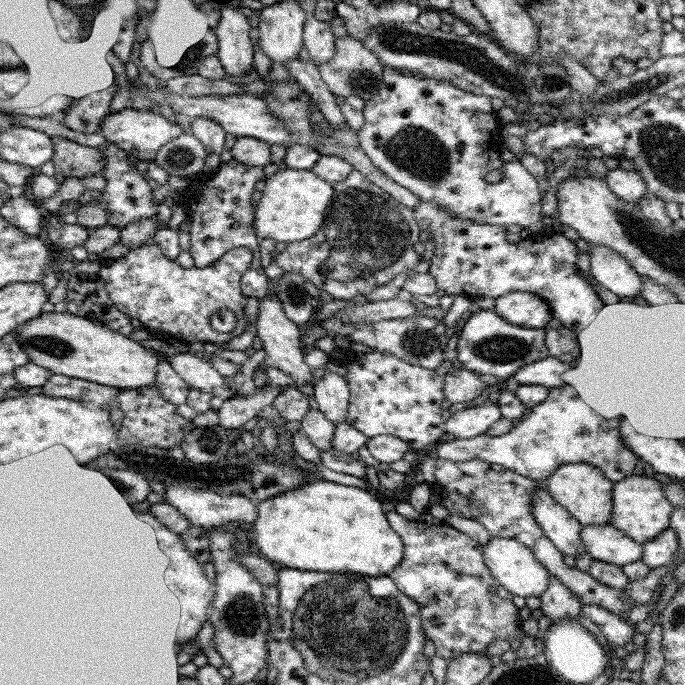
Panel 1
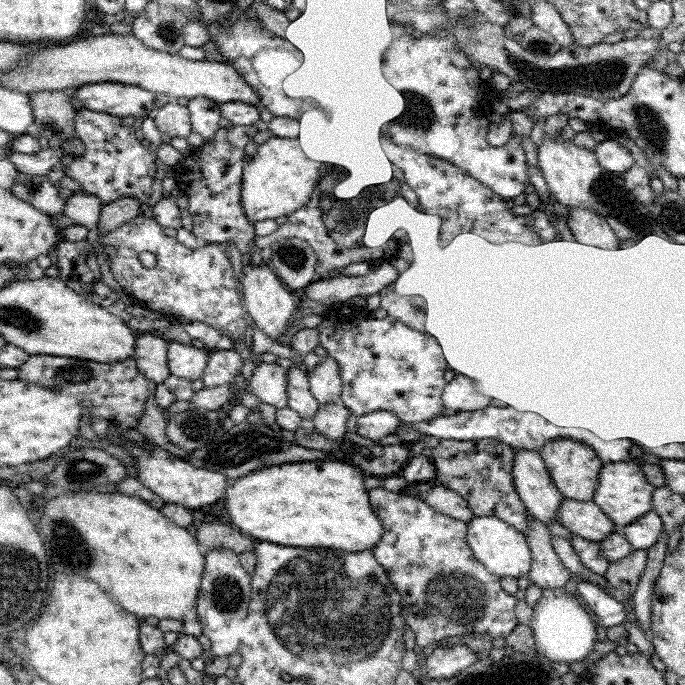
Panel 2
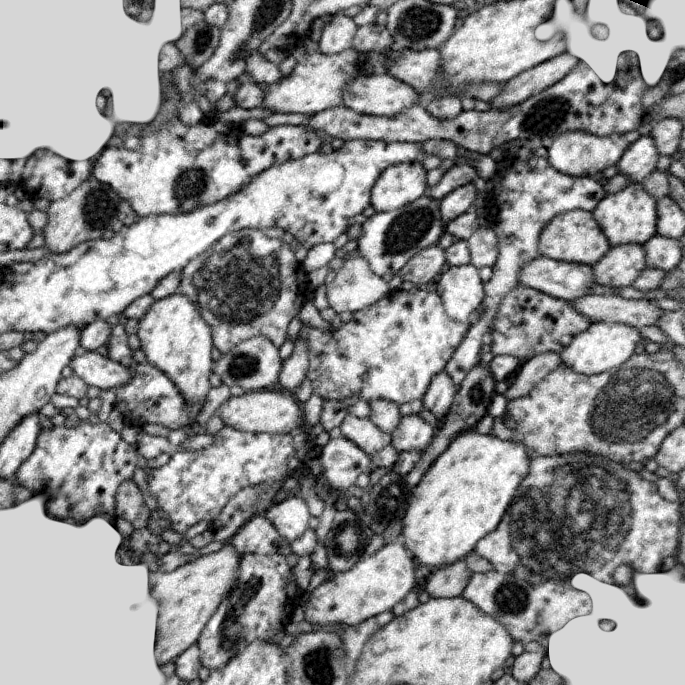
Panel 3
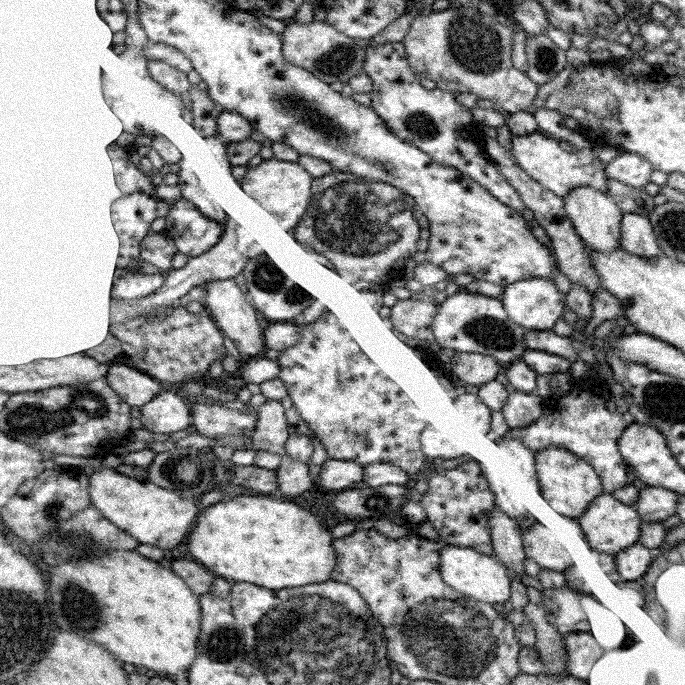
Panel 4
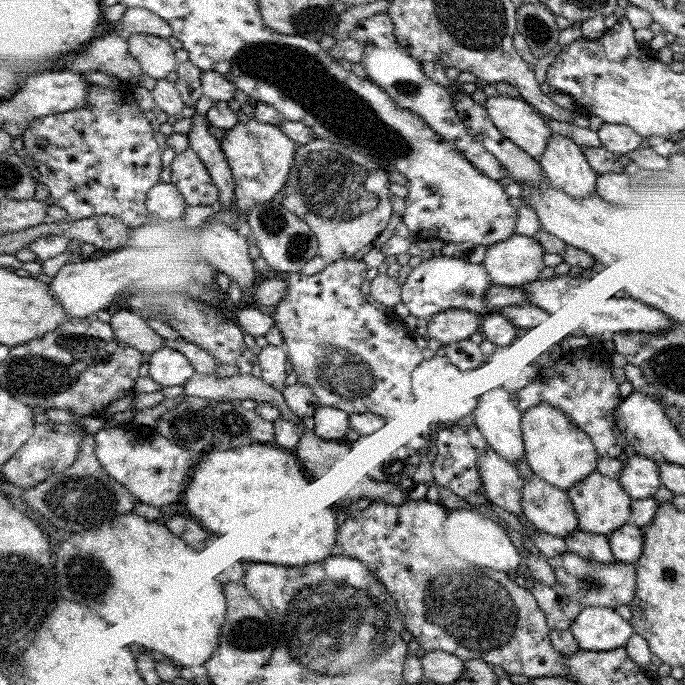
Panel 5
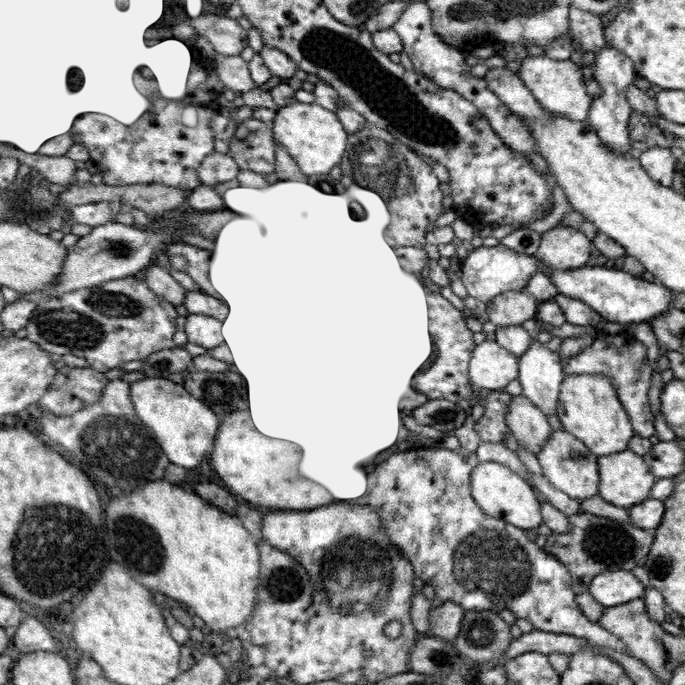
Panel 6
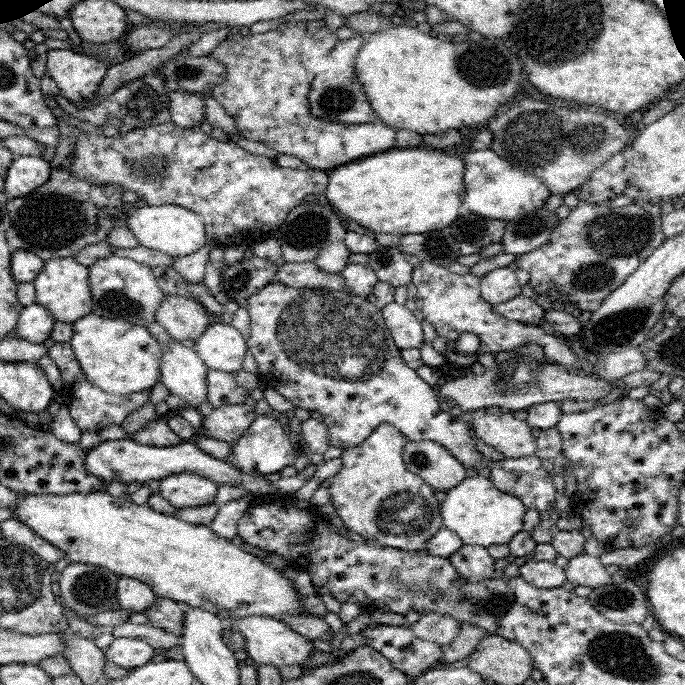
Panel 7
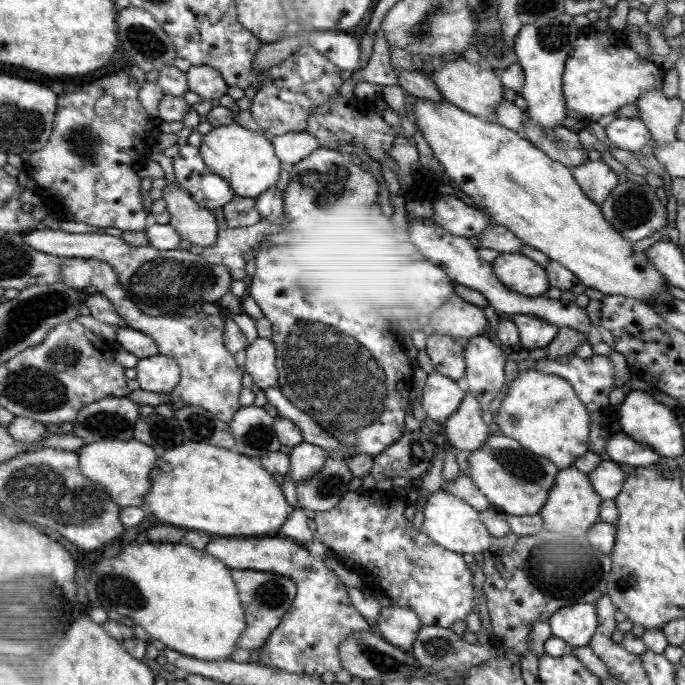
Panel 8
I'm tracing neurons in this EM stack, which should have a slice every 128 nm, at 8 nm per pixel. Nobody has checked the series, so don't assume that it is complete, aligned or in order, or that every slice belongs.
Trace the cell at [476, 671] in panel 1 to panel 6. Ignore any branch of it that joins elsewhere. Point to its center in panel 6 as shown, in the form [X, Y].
[447, 620]

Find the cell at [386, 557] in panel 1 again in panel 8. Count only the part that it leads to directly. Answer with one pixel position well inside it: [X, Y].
[197, 487]

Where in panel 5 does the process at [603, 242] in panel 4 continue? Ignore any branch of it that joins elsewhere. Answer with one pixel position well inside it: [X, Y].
[563, 162]

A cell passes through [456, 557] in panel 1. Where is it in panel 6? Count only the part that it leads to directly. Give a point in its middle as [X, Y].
[426, 497]

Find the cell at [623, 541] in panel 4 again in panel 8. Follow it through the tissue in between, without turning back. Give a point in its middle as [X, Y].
[572, 509]

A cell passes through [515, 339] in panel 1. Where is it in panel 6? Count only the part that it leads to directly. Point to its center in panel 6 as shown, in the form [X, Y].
[487, 272]

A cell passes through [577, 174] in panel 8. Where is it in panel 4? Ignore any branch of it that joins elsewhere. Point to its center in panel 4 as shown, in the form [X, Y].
[637, 238]

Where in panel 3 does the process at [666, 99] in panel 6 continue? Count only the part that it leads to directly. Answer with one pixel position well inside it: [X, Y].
[338, 35]

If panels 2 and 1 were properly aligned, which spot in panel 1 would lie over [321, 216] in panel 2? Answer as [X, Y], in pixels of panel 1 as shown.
[320, 246]

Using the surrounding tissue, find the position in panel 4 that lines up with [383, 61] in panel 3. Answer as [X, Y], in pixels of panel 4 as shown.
[632, 224]

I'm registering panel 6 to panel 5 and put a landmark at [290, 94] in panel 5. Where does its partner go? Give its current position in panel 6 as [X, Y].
[349, 83]

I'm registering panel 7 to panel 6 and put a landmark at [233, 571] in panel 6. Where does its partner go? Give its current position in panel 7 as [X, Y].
[398, 89]

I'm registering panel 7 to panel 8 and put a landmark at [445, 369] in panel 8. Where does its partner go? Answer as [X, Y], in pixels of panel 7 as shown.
[231, 375]

